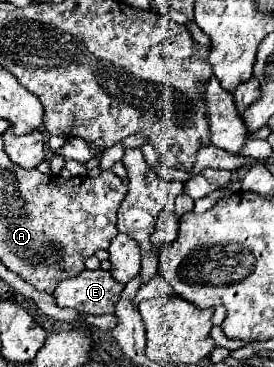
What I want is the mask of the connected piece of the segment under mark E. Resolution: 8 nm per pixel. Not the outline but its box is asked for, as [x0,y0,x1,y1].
[56,269,124,315]

